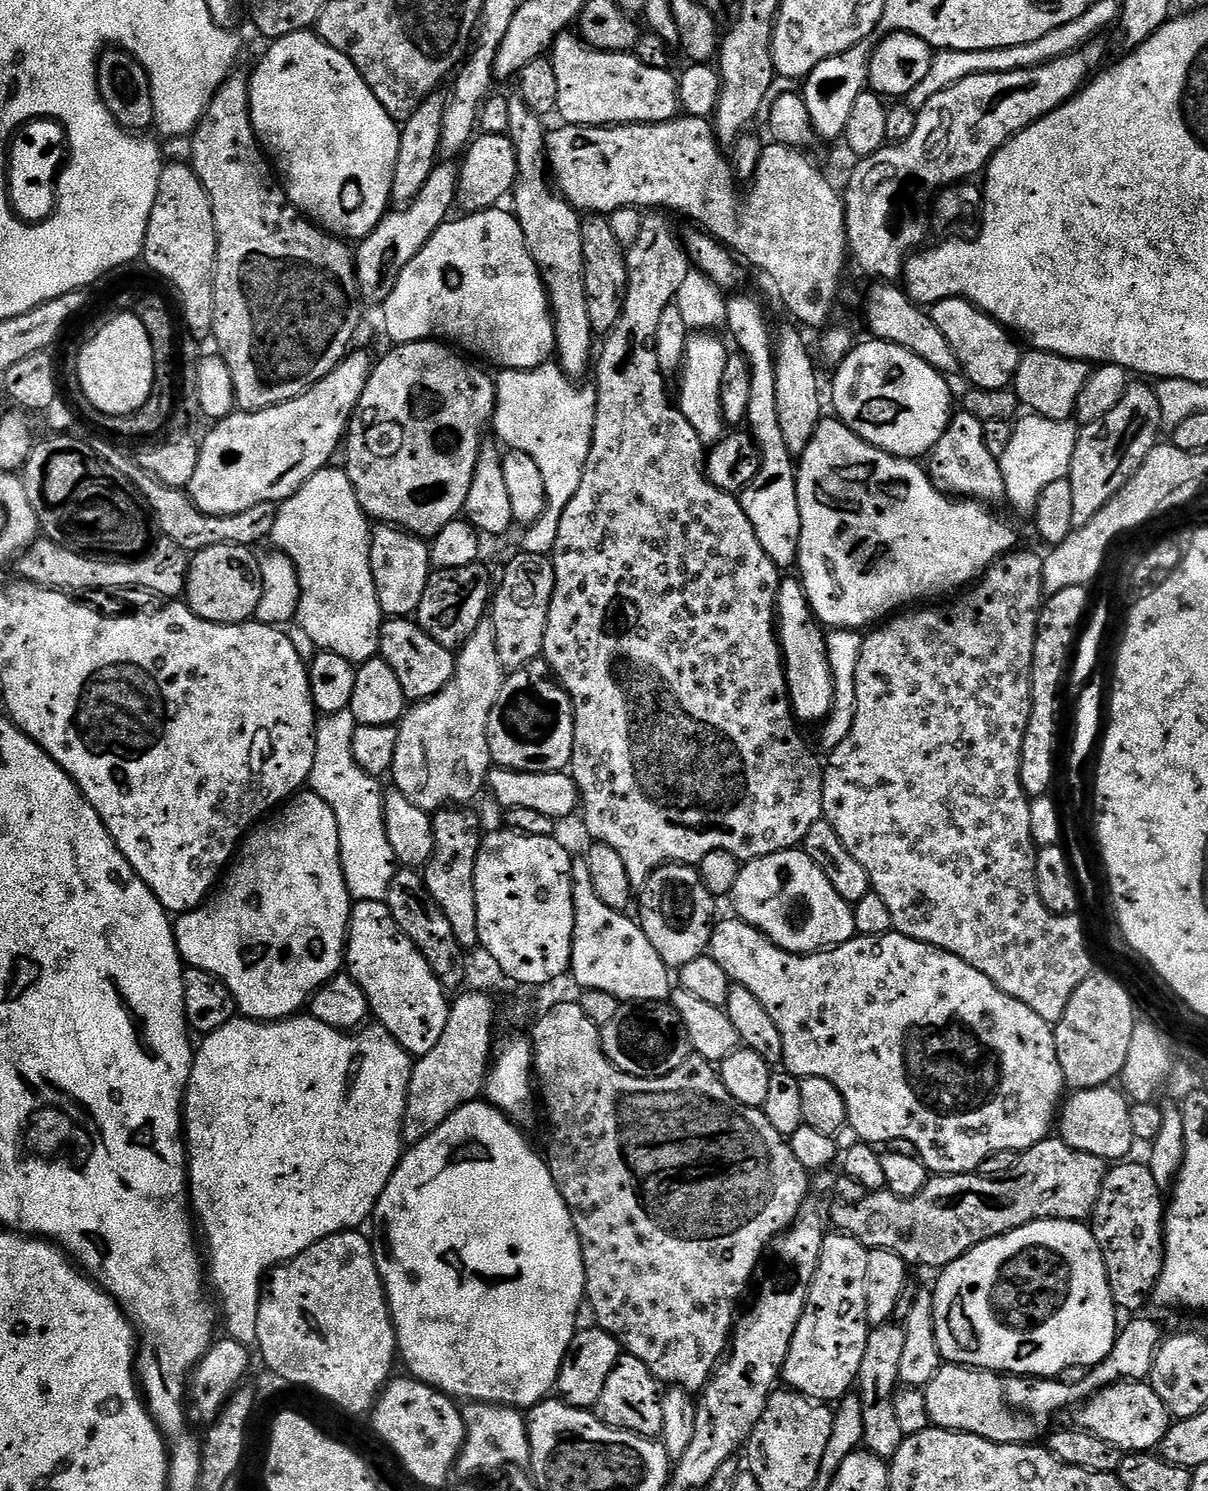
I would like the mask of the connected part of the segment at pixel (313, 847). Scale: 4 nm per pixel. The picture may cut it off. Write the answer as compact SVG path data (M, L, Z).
M301 790L279 811L269 815L263 822L257 823L244 837L238 849L238 855L235 857L234 867L223 877L215 895L200 907L175 917L176 945L180 951L180 959L187 967L201 968L214 974L222 982L226 982L241 1017L265 1022L286 1020L289 1016L303 1013L308 1001L312 999L312 995L318 989L324 988L335 976L341 975L346 964L348 919L352 917L353 903L352 895L348 893L348 887L344 881L344 871L340 861L340 843L338 842L338 822L334 818L334 810L330 810L330 806L326 806L326 802L322 802L322 798L318 798L318 794L314 794L310 790Z

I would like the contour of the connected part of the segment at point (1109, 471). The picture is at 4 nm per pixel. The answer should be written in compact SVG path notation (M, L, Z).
M1148 382L1129 383L1128 389L1122 394L1118 406L1106 414L1106 418L1098 424L1086 424L1079 429L1077 446L1074 447L1073 462L1070 464L1067 479L1074 498L1074 529L1086 526L1102 506L1106 506L1126 486L1126 482L1142 466L1146 454L1157 448L1162 433L1162 409L1158 407L1158 394L1155 387Z

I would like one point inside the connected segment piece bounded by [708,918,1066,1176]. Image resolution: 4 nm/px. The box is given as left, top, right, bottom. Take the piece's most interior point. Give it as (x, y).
(922, 1046)

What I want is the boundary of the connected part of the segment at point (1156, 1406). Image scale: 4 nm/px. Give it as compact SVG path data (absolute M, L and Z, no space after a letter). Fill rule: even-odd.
M1135 1380L1112 1384L1109 1388L1094 1393L1076 1414L1075 1423L1079 1427L1086 1428L1090 1434L1102 1438L1102 1442L1110 1442L1110 1446L1125 1454L1159 1449L1162 1438L1166 1438L1170 1423L1169 1410L1162 1398L1158 1398L1151 1383Z

